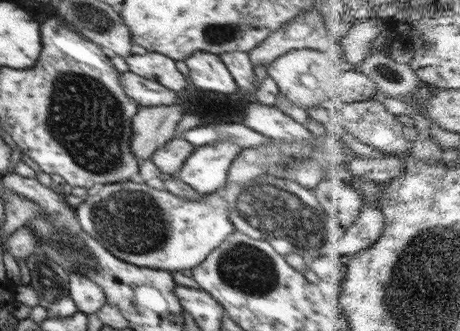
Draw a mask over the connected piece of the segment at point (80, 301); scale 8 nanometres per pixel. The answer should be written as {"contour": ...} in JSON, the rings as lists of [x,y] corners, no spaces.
{"contour":[[[69,272],[69,292],[78,311],[88,315],[97,312],[105,304],[102,289],[91,280],[78,272]]]}

